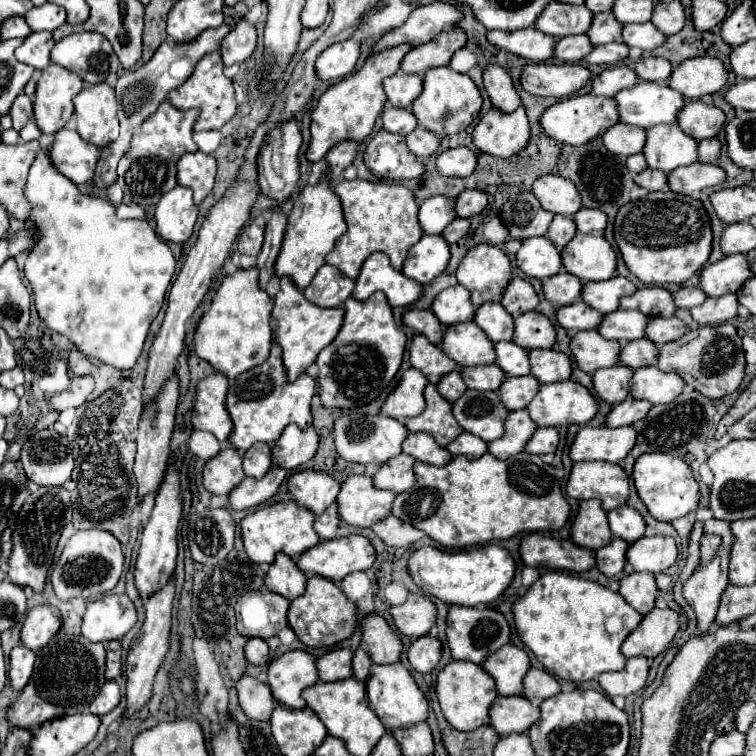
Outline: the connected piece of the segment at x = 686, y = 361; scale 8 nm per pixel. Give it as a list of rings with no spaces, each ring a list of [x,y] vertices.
[[[731,323],[699,327],[689,335],[683,335],[677,341],[665,343],[659,351],[659,369],[679,373],[687,385],[695,391],[707,395],[709,399],[721,399],[733,391],[743,381],[745,375],[745,353],[741,347],[741,337]]]

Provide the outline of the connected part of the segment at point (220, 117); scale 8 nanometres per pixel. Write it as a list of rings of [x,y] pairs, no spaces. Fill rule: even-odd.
[[[219,51],[207,53],[199,61],[199,65],[195,67],[193,75],[179,89],[173,89],[169,93],[169,101],[171,101],[173,107],[179,107],[179,109],[193,109],[193,107],[197,107],[201,111],[201,115],[199,115],[199,119],[195,123],[195,131],[221,129],[235,115],[237,101],[235,101],[233,81],[223,75],[223,61],[221,61]]]

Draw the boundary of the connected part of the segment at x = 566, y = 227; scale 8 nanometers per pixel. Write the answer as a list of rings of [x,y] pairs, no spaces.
[[[555,215],[553,223],[549,225],[549,239],[559,247],[563,249],[573,237],[575,237],[577,229],[575,229],[575,221],[569,219],[569,217],[563,217],[563,215]]]

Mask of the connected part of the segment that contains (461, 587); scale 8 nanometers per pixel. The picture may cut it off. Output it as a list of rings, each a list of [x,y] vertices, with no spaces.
[[[483,545],[469,551],[441,551],[437,547],[421,547],[409,559],[409,573],[413,581],[429,595],[449,605],[489,605],[511,585],[515,577],[515,561],[511,553],[499,545]]]

